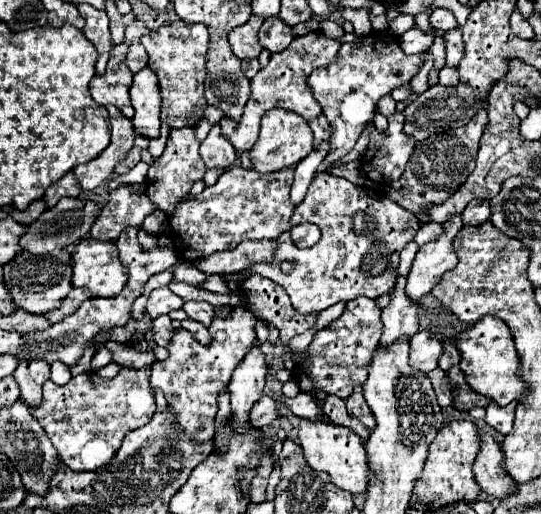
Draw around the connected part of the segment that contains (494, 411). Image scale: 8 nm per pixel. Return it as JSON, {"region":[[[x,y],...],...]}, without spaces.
{"region":[[[518,401],[506,405],[506,407],[500,407],[498,403],[490,403],[486,407],[486,423],[490,427],[494,427],[498,433],[506,435],[510,429],[512,429],[512,421],[514,421],[514,409],[516,409]]]}

